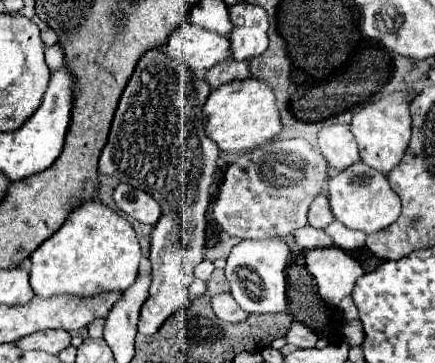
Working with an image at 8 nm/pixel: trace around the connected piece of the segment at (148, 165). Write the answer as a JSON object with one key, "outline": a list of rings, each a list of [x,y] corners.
{"outline":[[[162,47],[148,49],[138,61],[134,75],[130,77],[122,99],[118,103],[108,143],[100,155],[98,171],[104,175],[112,175],[120,181],[130,183],[132,187],[152,195],[160,207],[162,217],[154,225],[152,241],[150,241],[150,263],[152,263],[152,285],[150,297],[142,305],[138,333],[154,335],[160,325],[188,305],[188,289],[194,281],[194,267],[204,259],[204,243],[206,243],[206,211],[214,197],[214,173],[218,159],[218,145],[204,131],[204,113],[202,107],[210,95],[212,87],[200,79],[196,79],[194,71],[180,63],[178,59],[170,59]]]}

